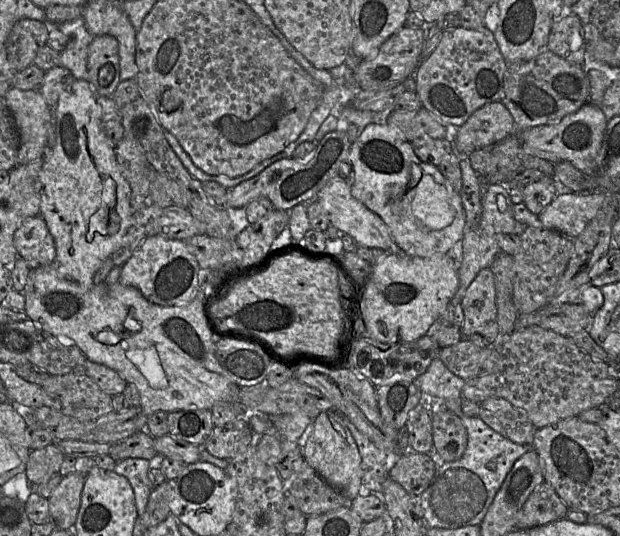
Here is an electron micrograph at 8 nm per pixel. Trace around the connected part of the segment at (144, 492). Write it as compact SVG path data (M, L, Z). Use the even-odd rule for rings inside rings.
M126 458L117 461L114 468L114 472L129 480L134 491L138 516L144 513L152 490L149 469L150 461L143 458Z

